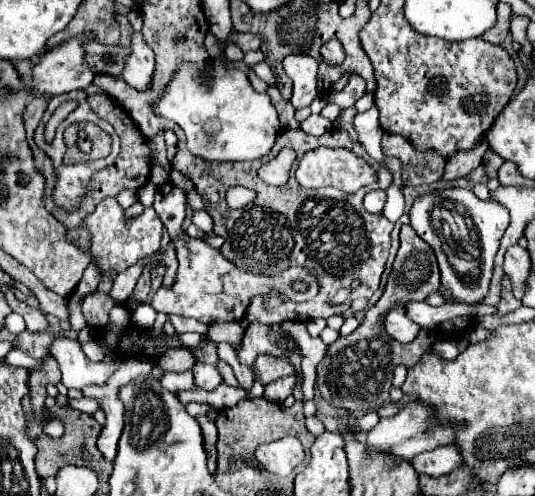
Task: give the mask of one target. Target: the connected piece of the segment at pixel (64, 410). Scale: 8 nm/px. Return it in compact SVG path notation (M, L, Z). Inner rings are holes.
M26 394L23 397L21 403L24 410L24 414L28 419L28 427L30 428L30 438L34 440L34 444L38 446L38 454L36 454L36 471L40 478L47 478L55 476L60 468L65 465L79 465L88 466L92 468L98 478L108 478L110 476L110 464L104 462L102 454L98 452L96 448L96 440L100 436L102 427L92 416L80 412L80 410L74 410L70 406L54 406L54 408L48 408L46 410L46 420L36 420L34 418L34 412L32 412L32 396ZM50 420L60 420L64 424L64 434L60 438L50 438L44 434L44 424L48 424ZM80 450L86 450L90 454L90 458L84 458Z

